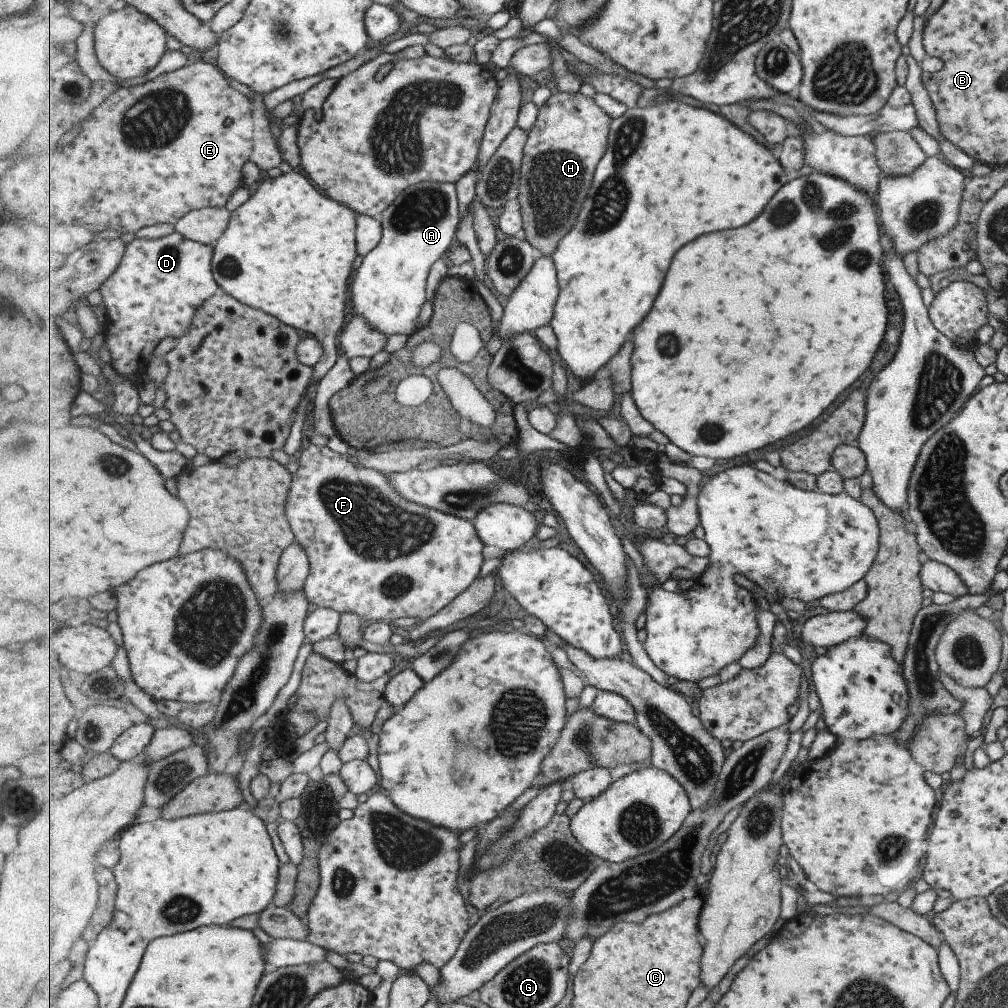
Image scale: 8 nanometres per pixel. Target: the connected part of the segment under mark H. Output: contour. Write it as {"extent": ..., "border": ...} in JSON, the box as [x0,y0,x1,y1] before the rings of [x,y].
{"extent":[518,92,613,256],"border":[[[555,92],[541,106],[539,119],[526,145],[518,201],[524,219],[523,236],[542,255],[553,256],[562,239],[578,222],[593,184],[595,168],[610,146],[609,128],[613,122],[595,98],[587,98],[579,92]]]}

